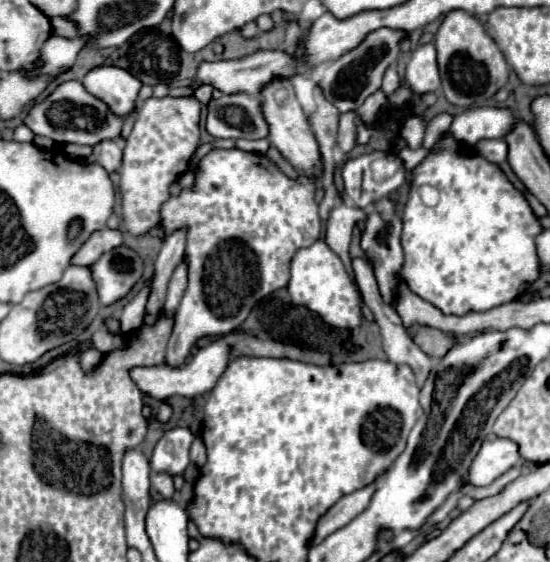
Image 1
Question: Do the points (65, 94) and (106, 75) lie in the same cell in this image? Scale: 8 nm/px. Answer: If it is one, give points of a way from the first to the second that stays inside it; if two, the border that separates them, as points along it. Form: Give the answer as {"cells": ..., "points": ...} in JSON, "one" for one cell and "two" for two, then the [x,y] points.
{"cells":"two","points":[[82,81],[83,86],[93,96],[105,102],[115,116],[123,119]]}

